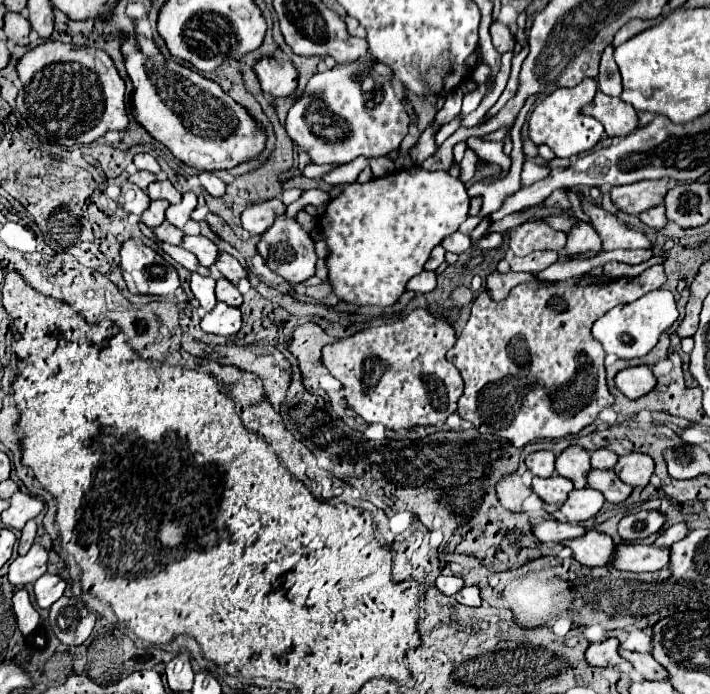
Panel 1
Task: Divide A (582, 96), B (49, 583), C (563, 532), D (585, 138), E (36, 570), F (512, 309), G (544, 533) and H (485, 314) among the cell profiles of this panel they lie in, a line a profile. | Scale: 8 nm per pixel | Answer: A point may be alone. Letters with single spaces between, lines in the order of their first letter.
A D
B
C G
E
F H

